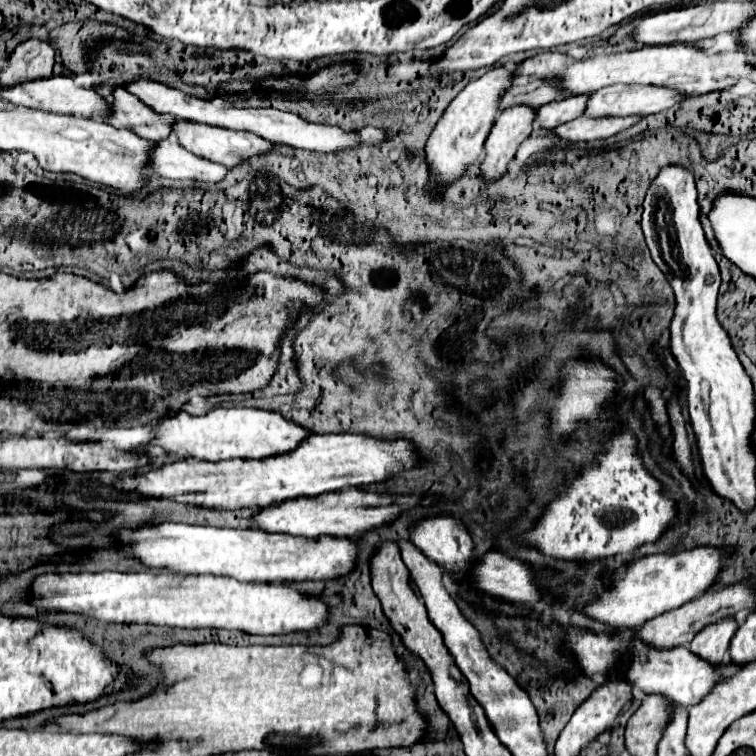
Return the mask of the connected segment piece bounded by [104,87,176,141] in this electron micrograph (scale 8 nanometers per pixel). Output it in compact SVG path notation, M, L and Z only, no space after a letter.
M116 87L112 91L114 101L110 103L110 117L104 117L106 123L118 129L130 129L138 137L160 141L172 133L172 123L176 117L160 115L130 95L126 89Z

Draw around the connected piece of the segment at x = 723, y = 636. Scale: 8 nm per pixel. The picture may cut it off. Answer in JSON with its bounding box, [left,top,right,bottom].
[690,617,738,665]

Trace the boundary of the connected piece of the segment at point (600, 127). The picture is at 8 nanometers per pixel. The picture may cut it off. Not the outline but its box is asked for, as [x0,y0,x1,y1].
[554,117,640,141]

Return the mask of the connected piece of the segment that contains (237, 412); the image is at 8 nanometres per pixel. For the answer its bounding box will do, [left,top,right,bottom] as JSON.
[152,407,312,461]

